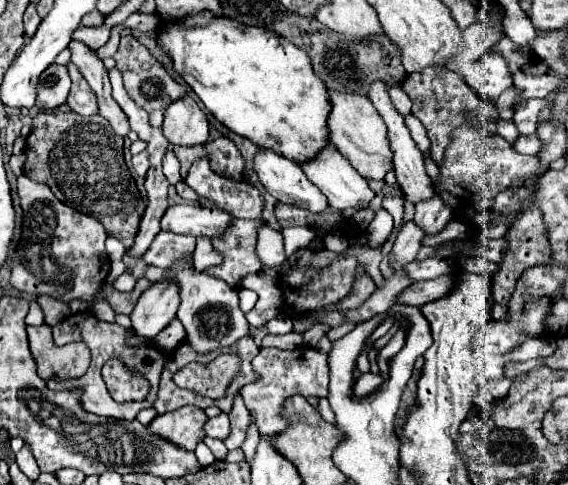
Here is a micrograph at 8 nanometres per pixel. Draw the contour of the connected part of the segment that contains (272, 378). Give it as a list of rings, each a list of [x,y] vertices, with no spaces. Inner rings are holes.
[[[297,347],[291,351],[285,349],[261,349],[253,359],[253,371],[259,375],[257,381],[245,385],[241,395],[245,399],[247,409],[251,409],[257,417],[257,427],[263,435],[273,435],[283,431],[285,419],[281,419],[281,405],[291,395],[303,397],[327,397],[327,355],[313,347]]]

